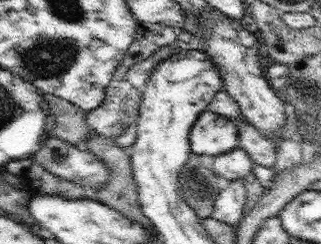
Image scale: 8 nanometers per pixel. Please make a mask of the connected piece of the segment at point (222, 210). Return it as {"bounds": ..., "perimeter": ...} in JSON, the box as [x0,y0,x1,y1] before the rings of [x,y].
{"bounds":[212,180,247,227],"perimeter":[[[231,180],[223,186],[220,195],[215,199],[212,217],[237,227],[244,219],[244,206],[247,195],[243,180]]]}

